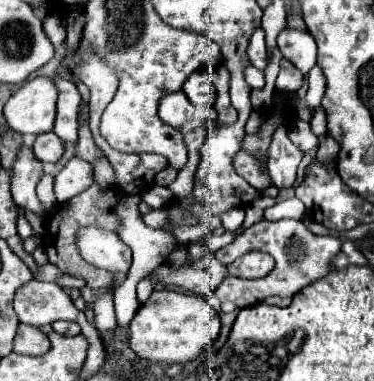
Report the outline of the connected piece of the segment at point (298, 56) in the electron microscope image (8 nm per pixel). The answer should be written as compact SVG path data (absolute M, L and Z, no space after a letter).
M285 28L277 36L281 54L303 74L307 74L317 64L317 44L309 32Z

